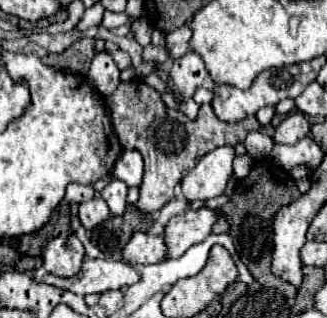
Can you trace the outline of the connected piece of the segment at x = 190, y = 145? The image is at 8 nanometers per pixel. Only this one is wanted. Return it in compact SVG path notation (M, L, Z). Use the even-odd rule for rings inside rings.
M131 80L127 84L119 84L119 88L107 96L107 106L111 112L113 128L119 136L119 142L127 150L137 150L145 162L143 184L139 188L137 208L141 212L155 212L161 210L169 200L173 200L173 188L183 176L195 166L195 158L203 156L215 146L219 146L219 132L225 134L227 124L219 130L219 120L215 118L209 104L199 108L195 120L189 120L181 110L169 110L161 96L147 86L145 82Z

